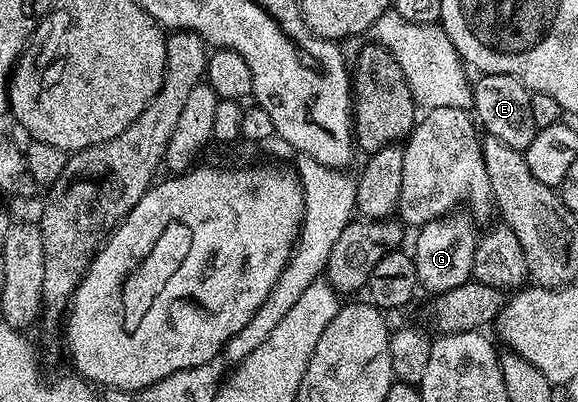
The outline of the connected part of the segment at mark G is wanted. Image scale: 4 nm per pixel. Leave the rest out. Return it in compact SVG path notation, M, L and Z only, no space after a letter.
M454 210L416 229L417 241L411 247L411 255L415 262L417 283L429 294L455 290L455 286L463 286L471 279L479 231L468 218L464 211Z

